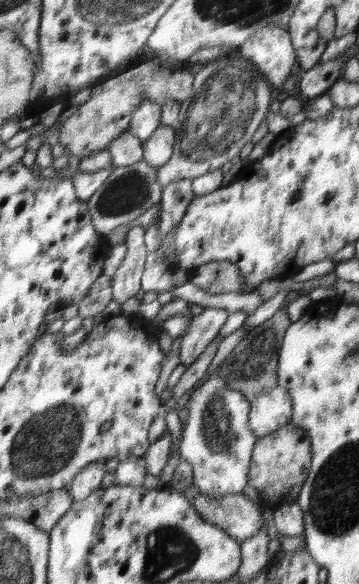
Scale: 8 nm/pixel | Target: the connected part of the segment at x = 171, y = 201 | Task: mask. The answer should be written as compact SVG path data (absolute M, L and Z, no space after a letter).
M190 179L174 181L162 191L161 215L159 216L159 233L166 236L173 232L182 220L187 206L195 197Z

